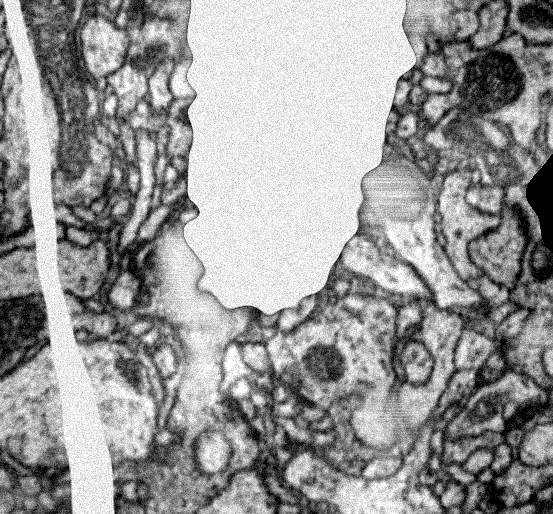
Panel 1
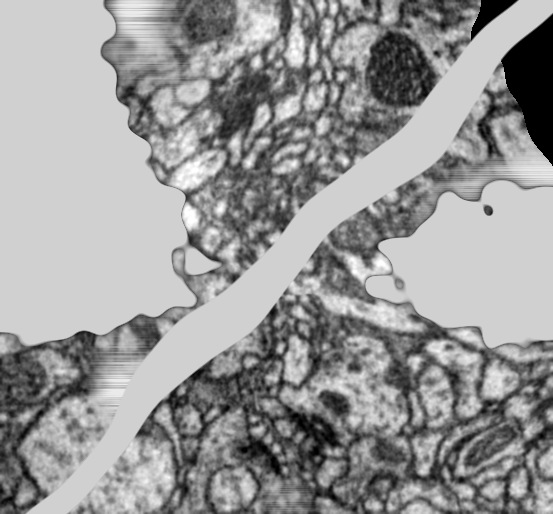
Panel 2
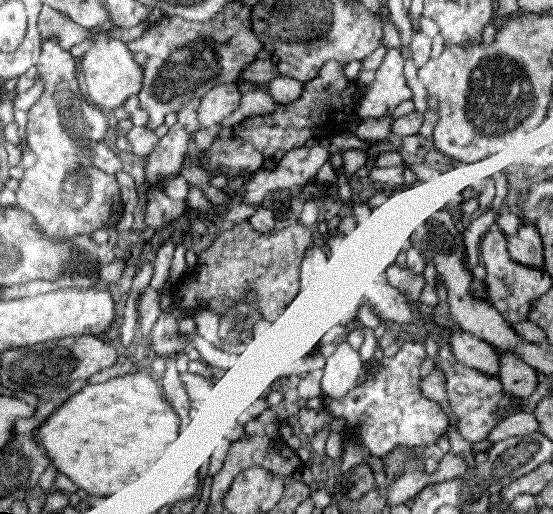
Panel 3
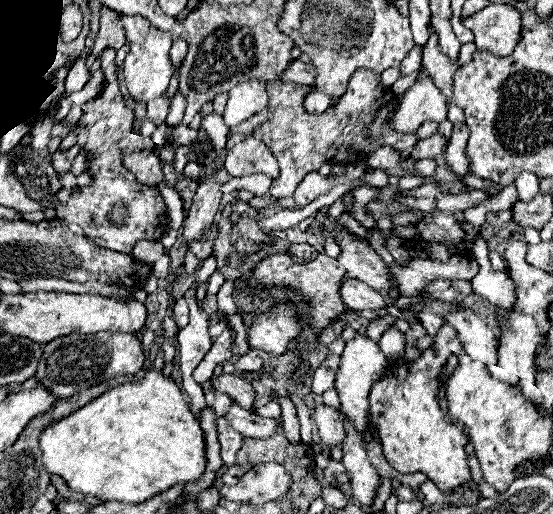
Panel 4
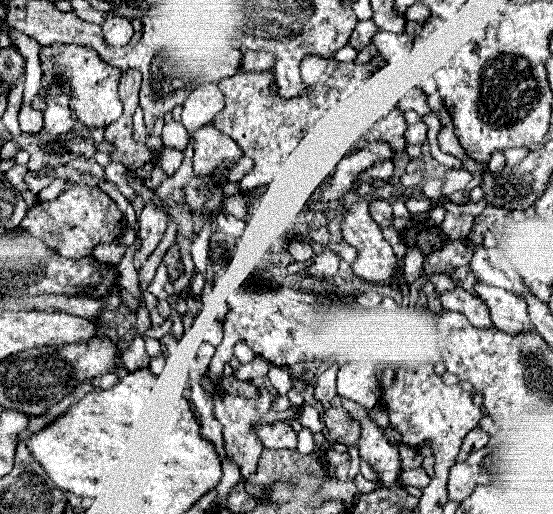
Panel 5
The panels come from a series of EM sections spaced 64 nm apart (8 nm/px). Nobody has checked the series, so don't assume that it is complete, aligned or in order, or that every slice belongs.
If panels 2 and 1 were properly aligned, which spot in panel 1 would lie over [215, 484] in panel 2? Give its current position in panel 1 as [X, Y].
[190, 444]

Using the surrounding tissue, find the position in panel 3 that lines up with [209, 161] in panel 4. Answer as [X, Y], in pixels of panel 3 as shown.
[179, 159]

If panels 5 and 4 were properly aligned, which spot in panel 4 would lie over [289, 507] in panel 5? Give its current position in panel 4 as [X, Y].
[265, 501]

